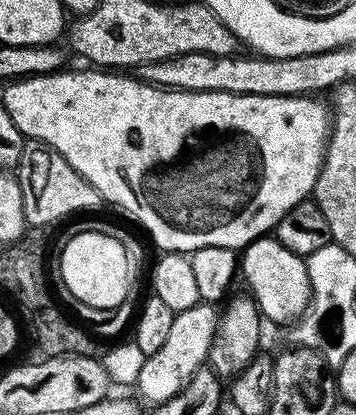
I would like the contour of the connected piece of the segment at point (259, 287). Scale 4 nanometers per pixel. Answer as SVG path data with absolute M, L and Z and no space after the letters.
M267 234L247 244L240 252L240 276L250 286L249 295L258 306L263 321L293 325L300 321L309 306L310 286L307 261L292 254L273 235Z

